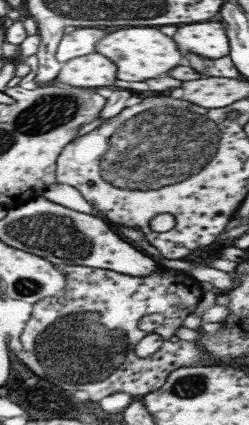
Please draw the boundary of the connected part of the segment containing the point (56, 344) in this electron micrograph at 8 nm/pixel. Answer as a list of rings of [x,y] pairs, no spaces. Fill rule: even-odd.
[[[64,266],[61,271],[65,276],[64,289],[55,297],[43,298],[33,304],[31,317],[25,322],[23,332],[18,337],[22,350],[16,358],[40,378],[71,392],[85,389],[88,400],[93,402],[117,391],[140,399],[157,390],[172,370],[195,366],[199,360],[206,359],[205,350],[194,342],[180,339],[171,342],[182,320],[194,312],[201,299],[202,289],[196,279],[184,272],[165,267],[160,267],[147,277],[127,276],[113,270],[92,269],[88,266]],[[148,314],[163,316],[163,323],[154,330],[162,338],[162,342],[152,356],[139,358],[133,353],[133,346],[146,333],[137,328],[137,322]]]

